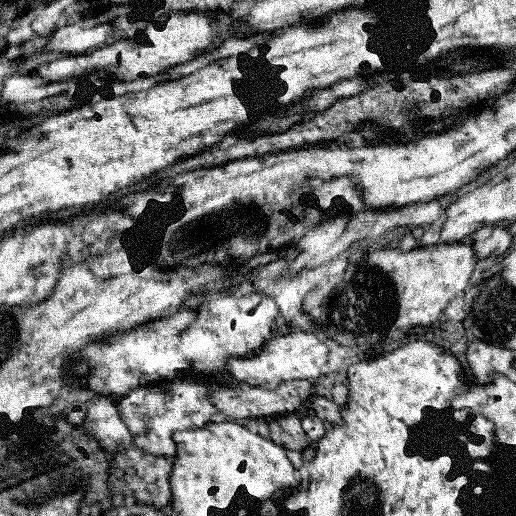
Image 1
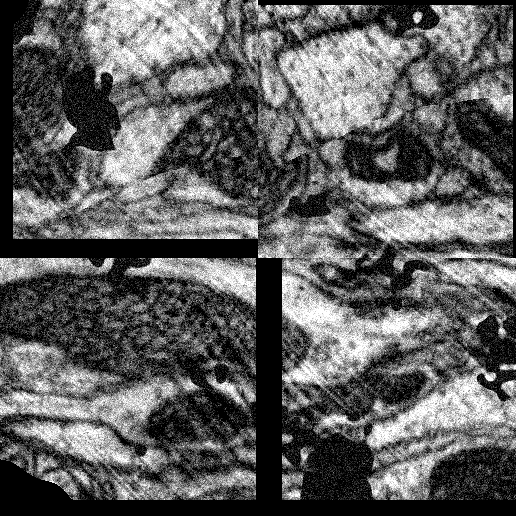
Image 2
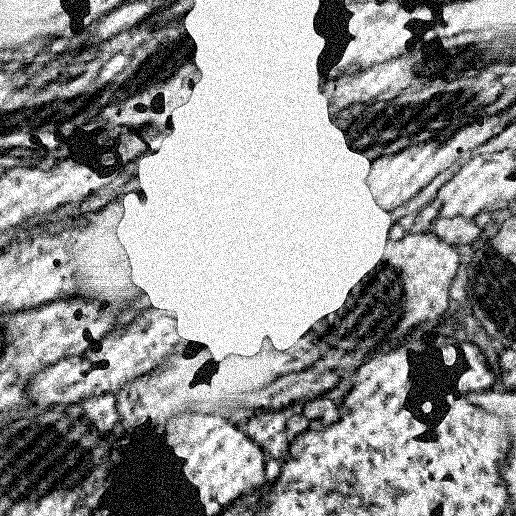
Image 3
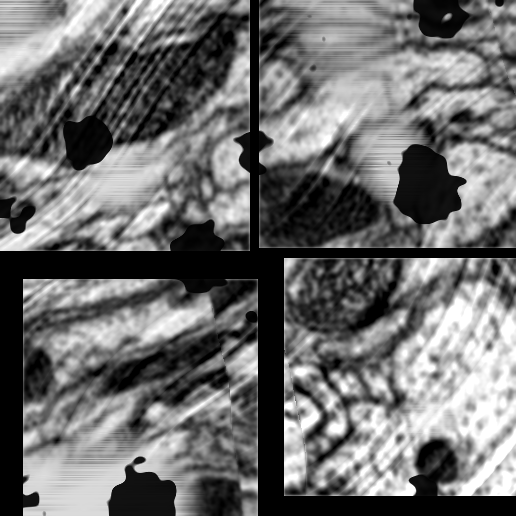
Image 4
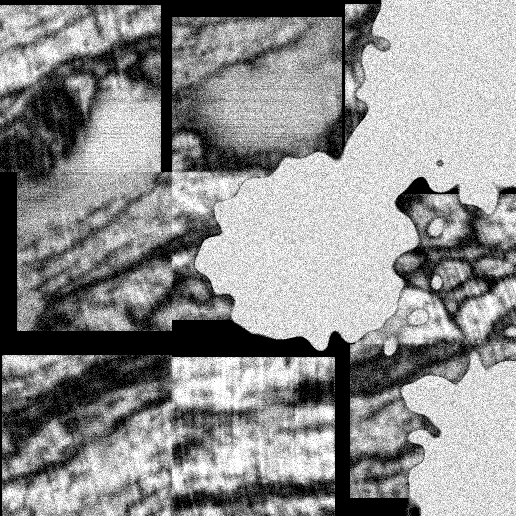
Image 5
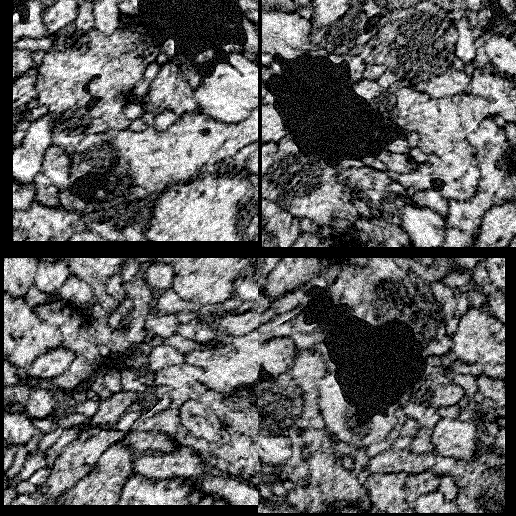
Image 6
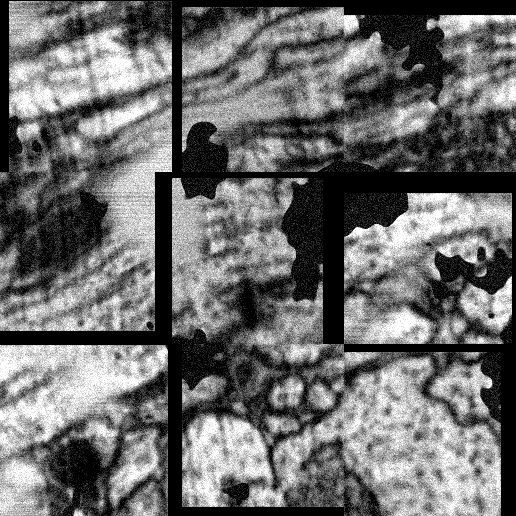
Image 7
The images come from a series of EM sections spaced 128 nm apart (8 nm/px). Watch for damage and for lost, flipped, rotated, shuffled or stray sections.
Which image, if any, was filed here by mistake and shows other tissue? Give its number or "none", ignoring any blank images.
6

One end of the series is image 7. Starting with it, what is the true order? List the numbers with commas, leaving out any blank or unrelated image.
7, 5, 1, 3, 4, 2

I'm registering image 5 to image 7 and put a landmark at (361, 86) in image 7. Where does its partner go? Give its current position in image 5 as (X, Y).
(196, 199)

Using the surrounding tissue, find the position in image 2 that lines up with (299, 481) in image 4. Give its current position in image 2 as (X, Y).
(320, 37)

